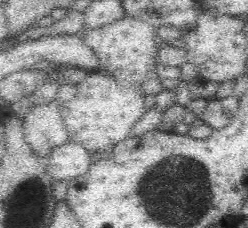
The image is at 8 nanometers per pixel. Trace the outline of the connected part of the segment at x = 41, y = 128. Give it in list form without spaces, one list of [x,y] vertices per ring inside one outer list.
[[[43,104],[43,107],[33,107],[22,110],[21,116],[25,125],[25,139],[37,153],[38,158],[49,157],[49,153],[69,141],[69,133],[55,107]]]

